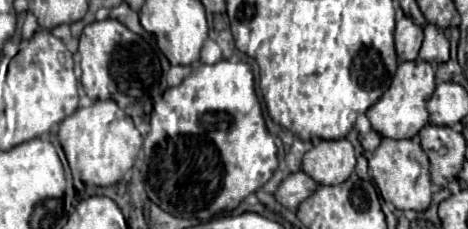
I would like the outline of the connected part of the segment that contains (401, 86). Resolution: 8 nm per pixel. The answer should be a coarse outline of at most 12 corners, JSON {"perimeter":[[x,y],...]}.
{"perimeter":[[400,62],[366,112],[384,138],[412,138],[428,122],[434,70]]}

